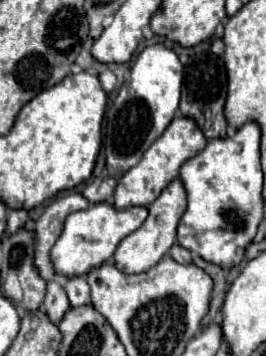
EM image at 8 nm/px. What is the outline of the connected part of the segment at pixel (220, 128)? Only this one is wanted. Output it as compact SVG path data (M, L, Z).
M179 49L179 57L185 65L185 83L183 83L183 95L181 95L181 113L187 117L193 117L197 125L201 125L201 131L207 139L213 137L225 137L227 135L227 119L223 113L225 97L227 97L227 77L225 77L225 65L223 61L213 55L207 49Z

